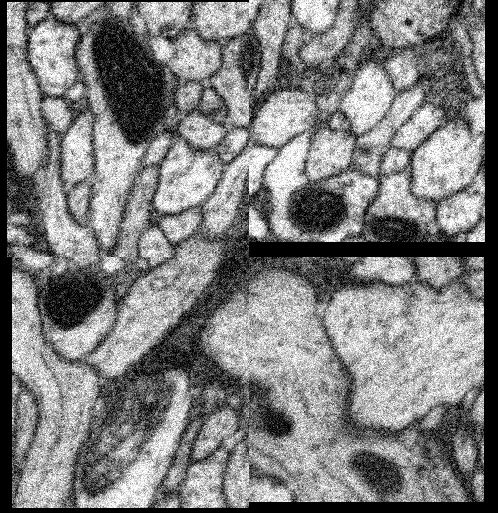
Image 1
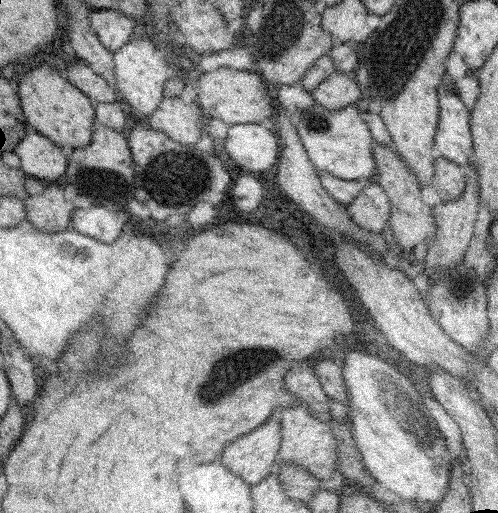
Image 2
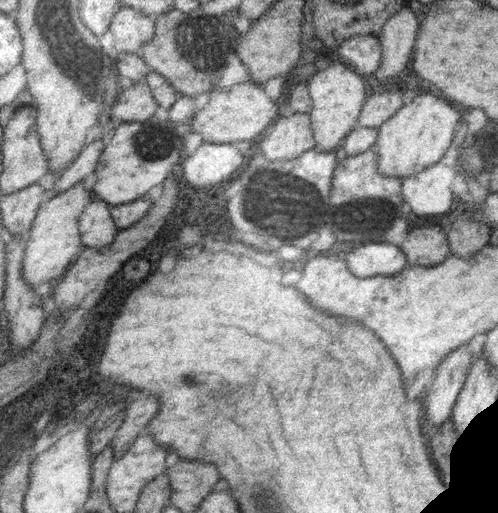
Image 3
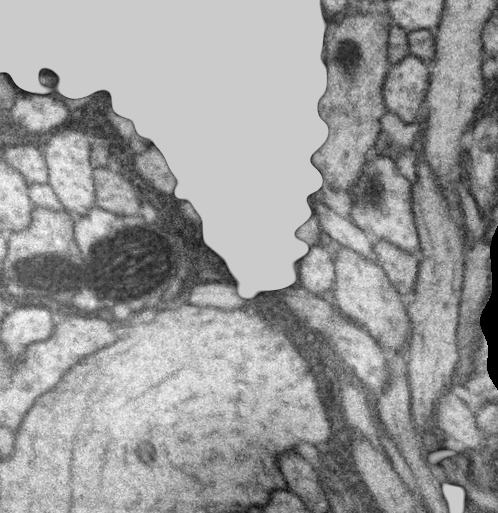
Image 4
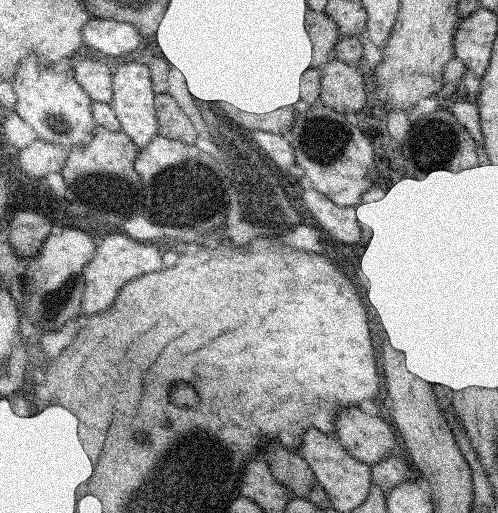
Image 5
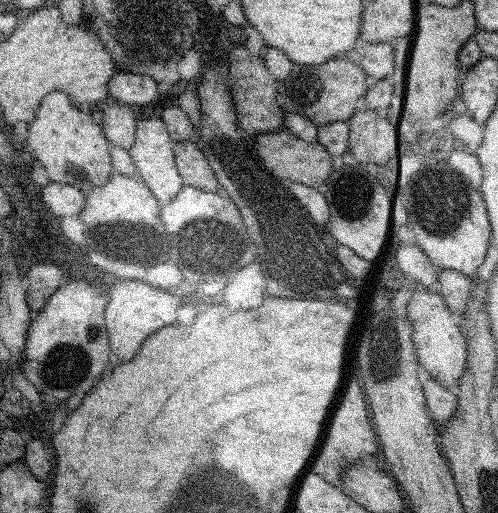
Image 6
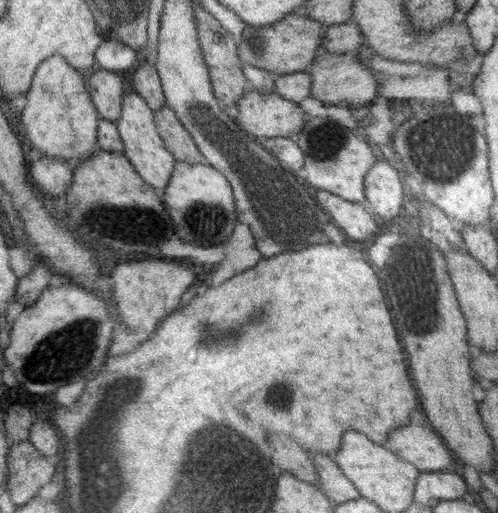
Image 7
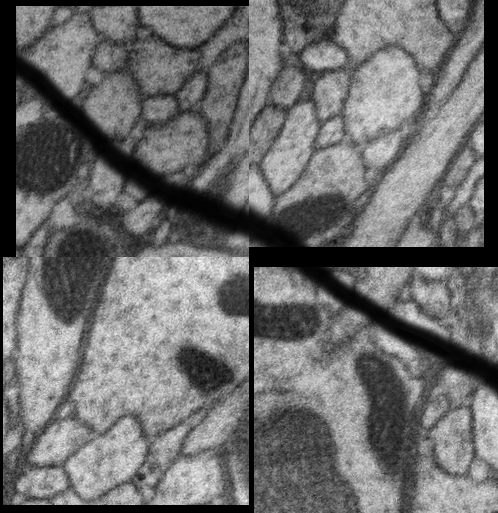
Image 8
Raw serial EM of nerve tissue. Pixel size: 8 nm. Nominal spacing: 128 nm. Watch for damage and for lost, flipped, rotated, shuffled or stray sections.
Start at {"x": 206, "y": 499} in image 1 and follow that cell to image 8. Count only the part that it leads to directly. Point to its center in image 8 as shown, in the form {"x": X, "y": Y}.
{"x": 108, "y": 459}

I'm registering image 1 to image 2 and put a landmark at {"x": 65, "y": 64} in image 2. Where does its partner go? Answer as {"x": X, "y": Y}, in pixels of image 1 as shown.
{"x": 441, "y": 102}

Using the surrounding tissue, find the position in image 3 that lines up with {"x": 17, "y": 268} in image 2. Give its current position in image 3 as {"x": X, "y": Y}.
{"x": 447, "y": 308}

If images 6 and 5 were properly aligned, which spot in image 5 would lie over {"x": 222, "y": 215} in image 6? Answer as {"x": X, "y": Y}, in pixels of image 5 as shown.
{"x": 200, "y": 162}

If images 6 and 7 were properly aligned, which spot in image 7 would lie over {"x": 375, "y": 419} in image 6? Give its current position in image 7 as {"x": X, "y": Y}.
{"x": 410, "y": 371}

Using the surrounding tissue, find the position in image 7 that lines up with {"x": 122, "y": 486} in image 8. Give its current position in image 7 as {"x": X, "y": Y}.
{"x": 370, "y": 498}

